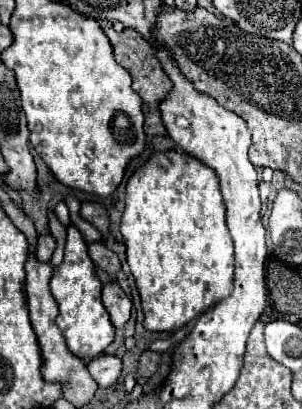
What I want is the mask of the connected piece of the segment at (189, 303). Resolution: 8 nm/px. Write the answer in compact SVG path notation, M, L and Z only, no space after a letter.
M170 149L160 155L164 159L148 159L146 165L130 175L120 231L126 243L128 265L142 297L144 327L148 331L176 331L216 301L228 297L234 275L234 247L226 227L226 209L216 173L184 151Z

